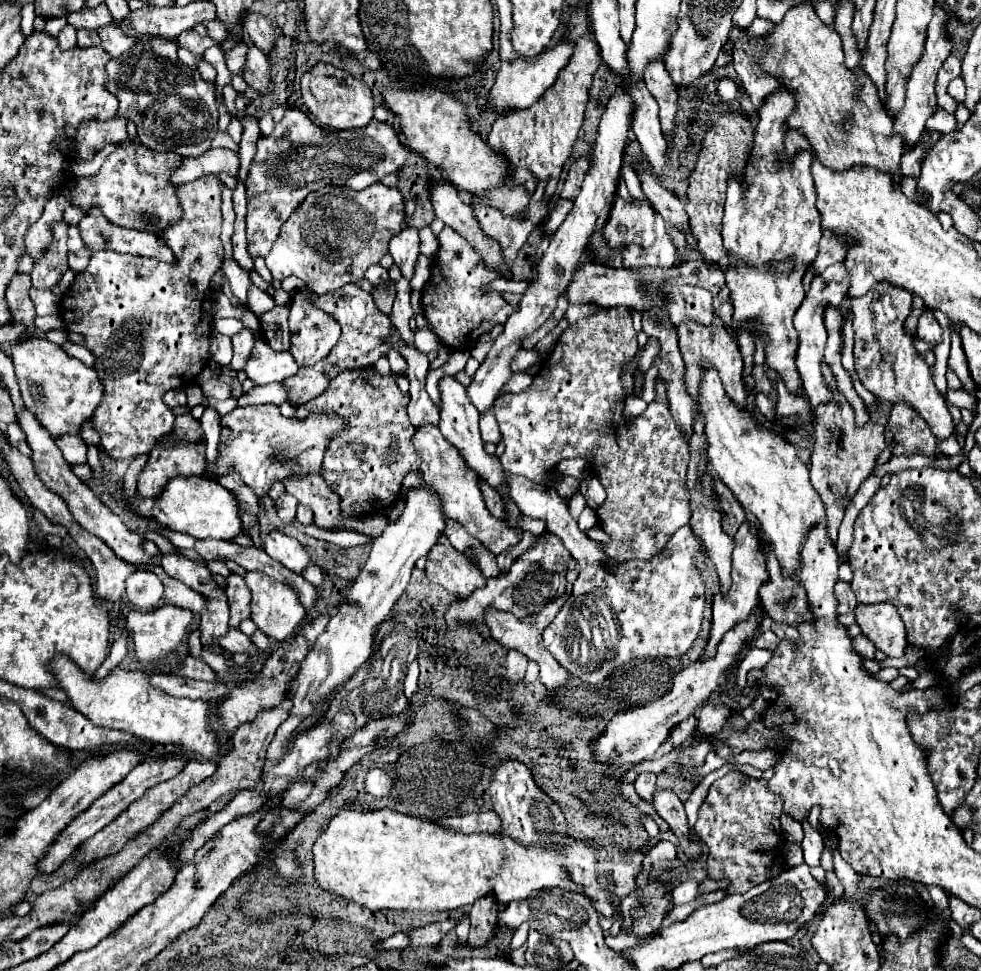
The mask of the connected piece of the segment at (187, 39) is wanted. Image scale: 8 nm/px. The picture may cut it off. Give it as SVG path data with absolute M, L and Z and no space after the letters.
M186 30L184 34L176 36L176 44L178 44L180 48L186 48L186 50L194 52L196 56L202 56L206 48L214 46L214 42L212 42L210 38L198 36L198 32L196 32L196 30Z

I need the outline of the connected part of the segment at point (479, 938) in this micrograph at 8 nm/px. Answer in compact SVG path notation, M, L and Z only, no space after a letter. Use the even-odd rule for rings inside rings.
M492 896L480 898L472 904L472 910L468 914L470 924L472 924L470 936L468 936L468 948L480 948L494 936L494 930L500 924L496 906L498 906L498 902Z

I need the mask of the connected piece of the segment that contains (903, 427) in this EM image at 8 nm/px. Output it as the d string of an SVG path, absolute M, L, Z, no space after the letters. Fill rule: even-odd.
M898 402L892 406L890 418L886 422L886 438L888 444L892 442L892 456L912 456L912 454L922 454L922 456L932 456L938 458L942 452L936 448L936 438L932 438L932 432L928 430L928 424L918 418L918 420L904 420L904 418L918 418L916 410L912 406L904 406L904 402Z

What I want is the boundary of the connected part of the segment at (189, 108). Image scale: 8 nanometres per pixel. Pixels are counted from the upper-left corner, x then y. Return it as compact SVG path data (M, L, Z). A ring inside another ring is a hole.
M150 38L136 40L130 50L108 60L108 90L118 98L118 116L132 120L138 130L138 140L156 152L174 152L180 156L200 156L210 150L212 138L218 132L218 108L214 102L214 84L204 82L198 70L188 68L172 56L172 40Z

